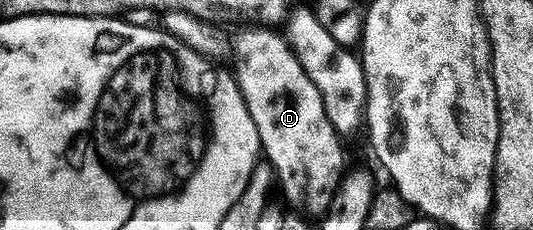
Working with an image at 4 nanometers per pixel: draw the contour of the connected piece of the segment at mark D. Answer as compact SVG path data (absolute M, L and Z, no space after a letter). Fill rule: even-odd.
M257 27L259 28L245 28L231 40L231 52L237 55L235 79L243 94L243 102L247 102L247 110L255 122L255 130L259 130L261 151L264 159L273 167L279 192L293 204L299 204L311 212L317 212L316 214L324 213L347 168L345 152L341 149L342 137L328 121L323 98L315 83L304 73L288 39L280 32L281 37L272 27Z

